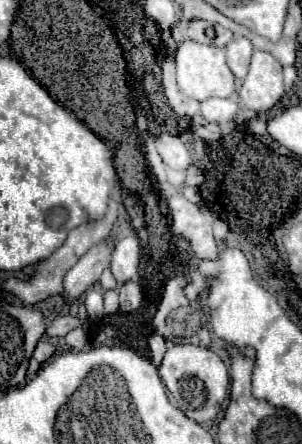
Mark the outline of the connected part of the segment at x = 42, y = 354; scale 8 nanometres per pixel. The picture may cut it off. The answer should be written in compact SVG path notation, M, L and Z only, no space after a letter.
M42 339L42 341L36 345L34 355L32 355L32 359L30 359L30 367L28 367L30 375L34 375L34 373L40 369L40 365L46 363L54 353L56 353L56 347L54 347L52 343L48 343L48 341Z

